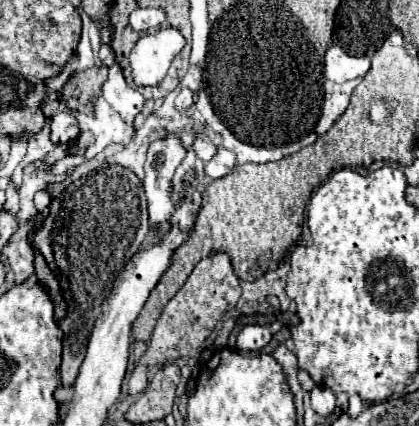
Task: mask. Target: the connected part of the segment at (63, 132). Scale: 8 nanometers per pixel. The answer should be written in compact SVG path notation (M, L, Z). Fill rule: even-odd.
M58 113L52 117L50 125L50 141L54 145L60 143L72 143L78 137L78 121L68 113Z

